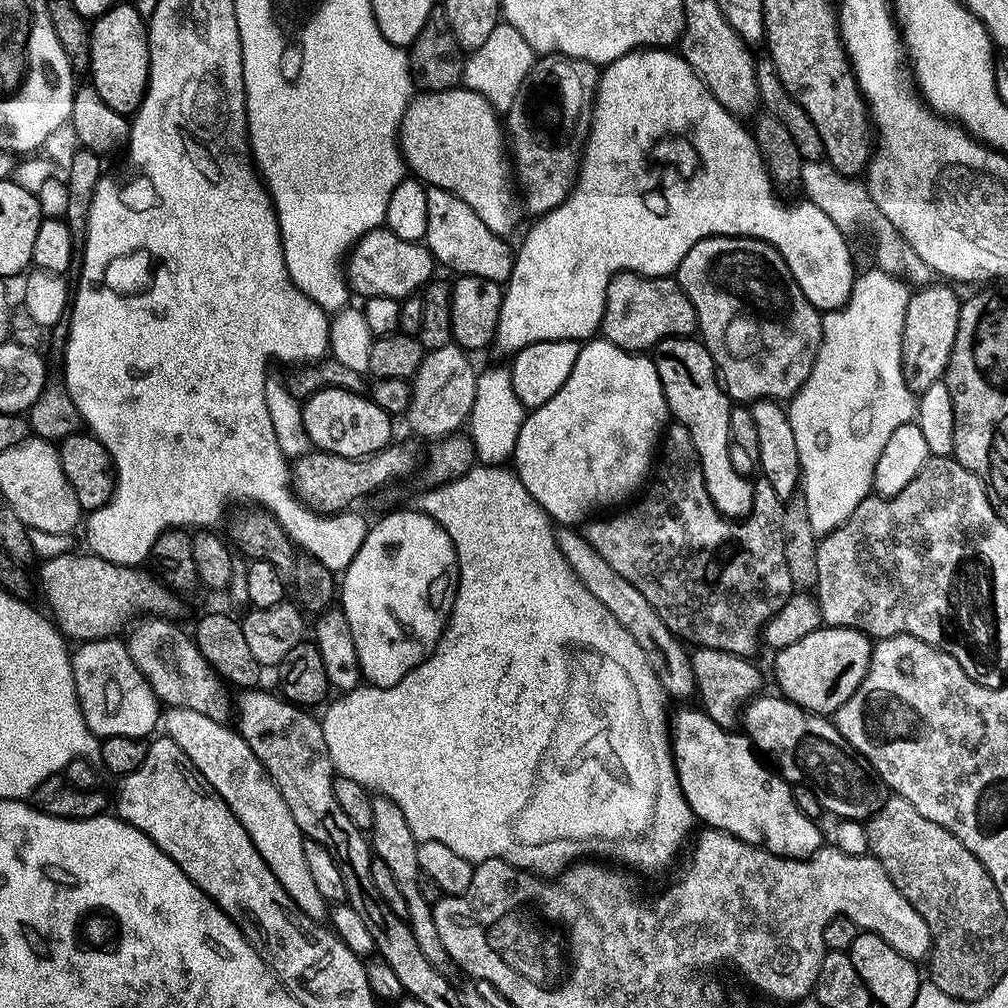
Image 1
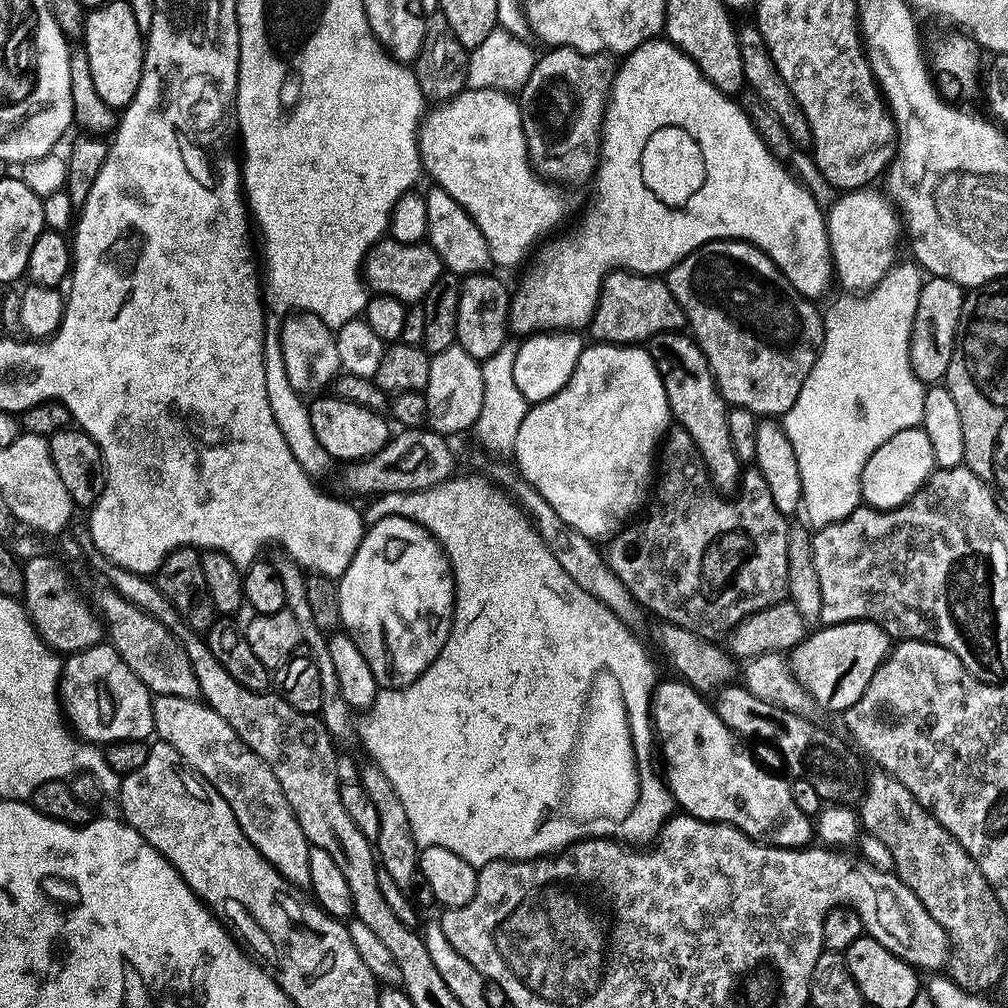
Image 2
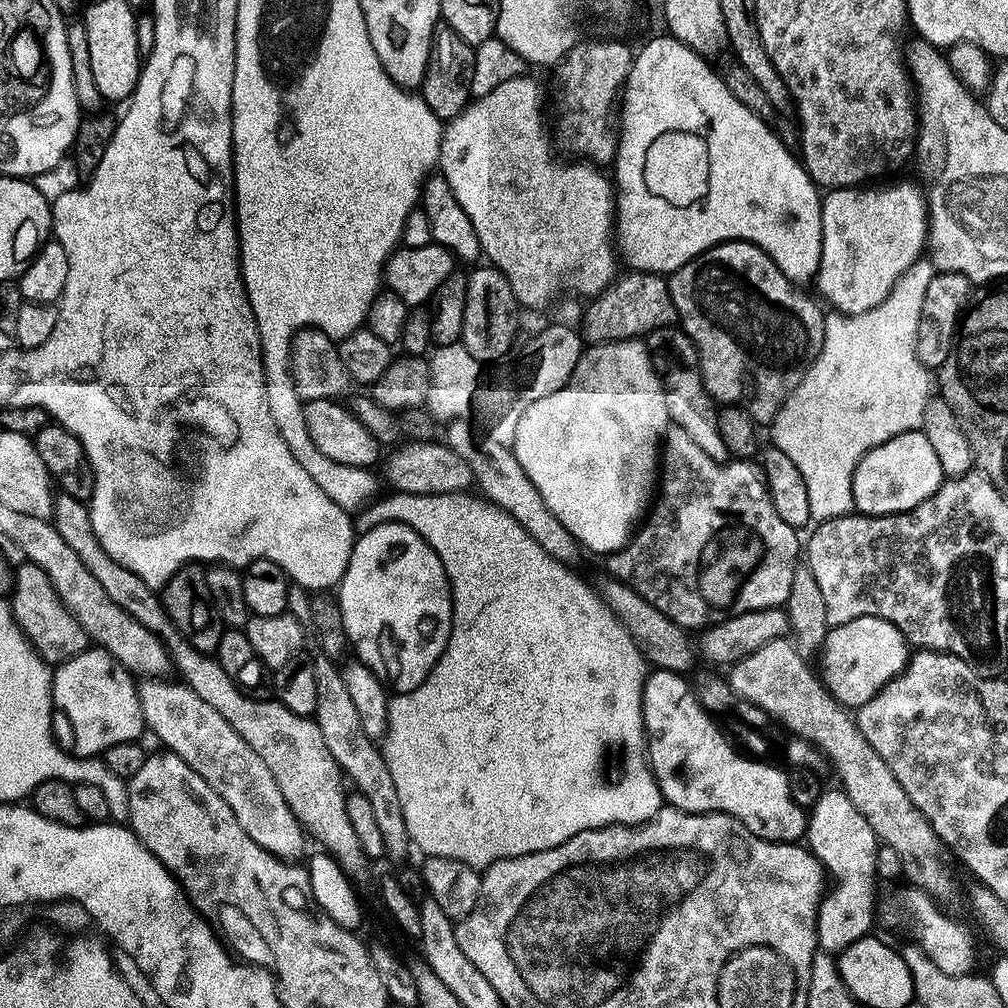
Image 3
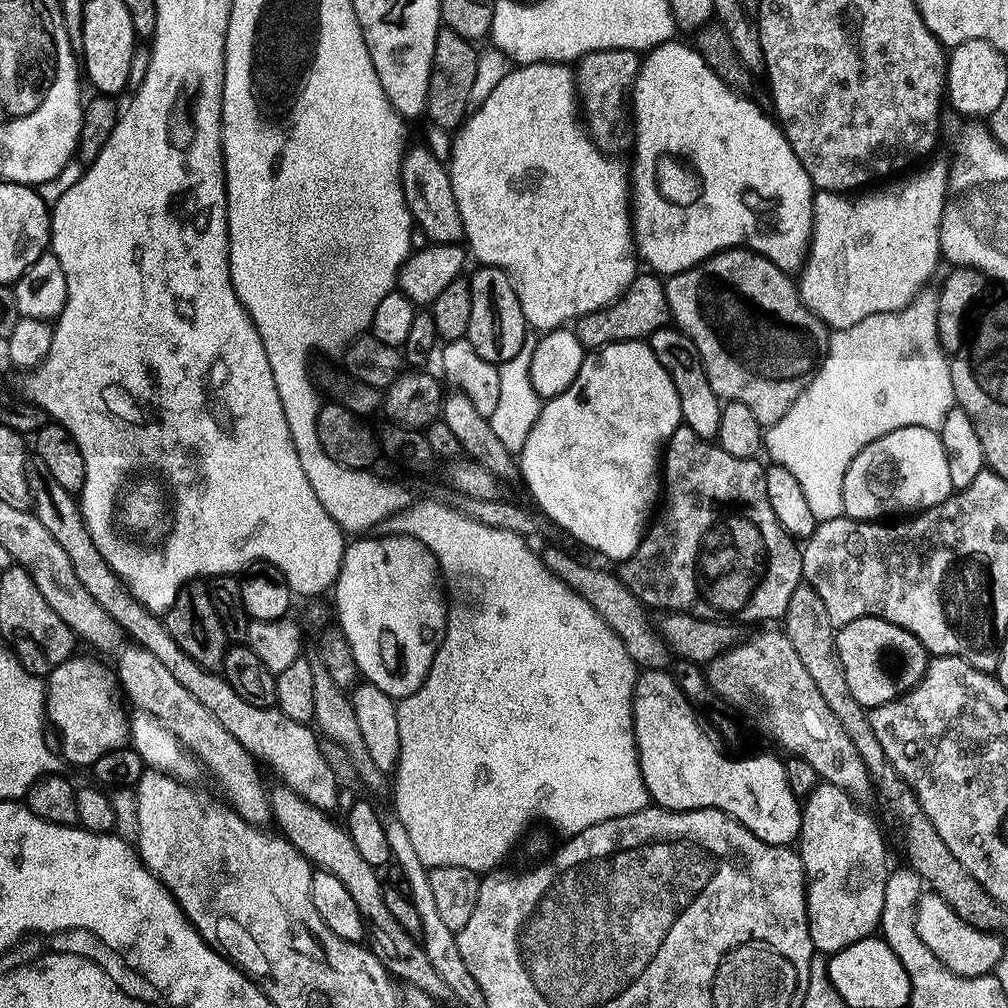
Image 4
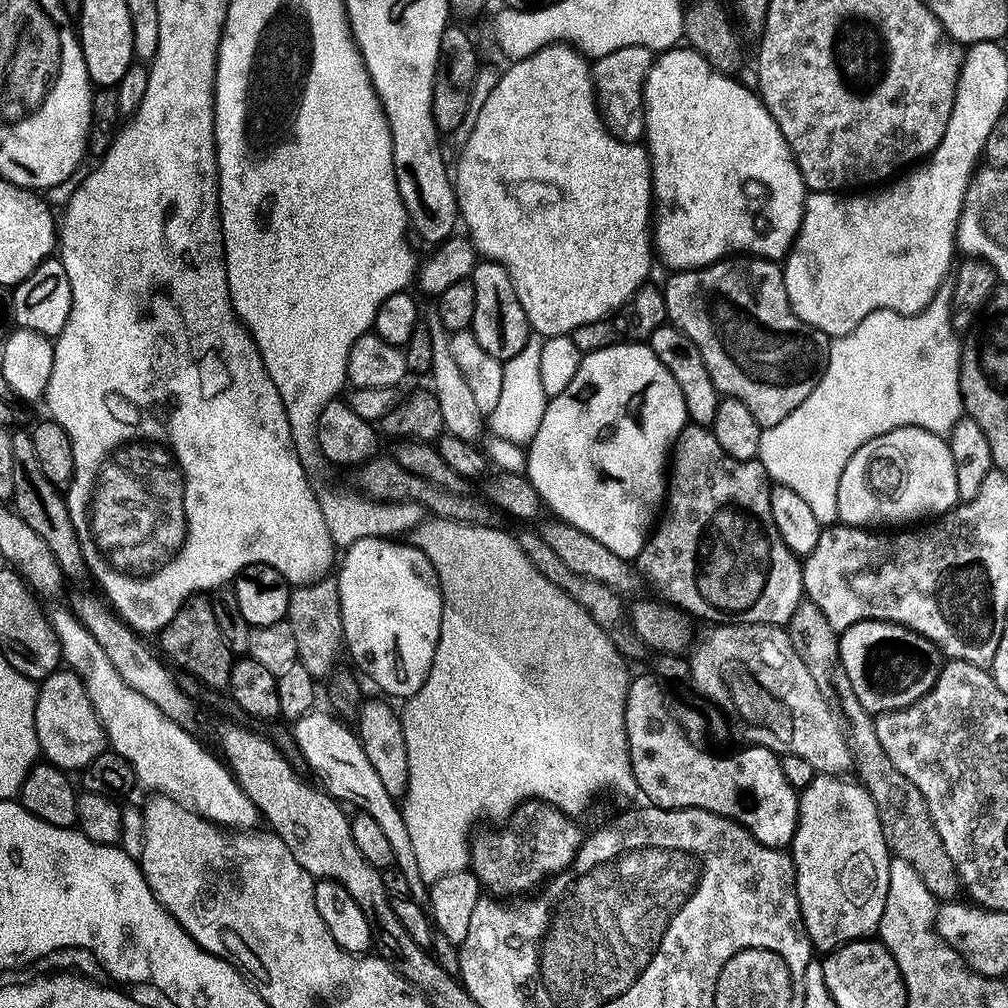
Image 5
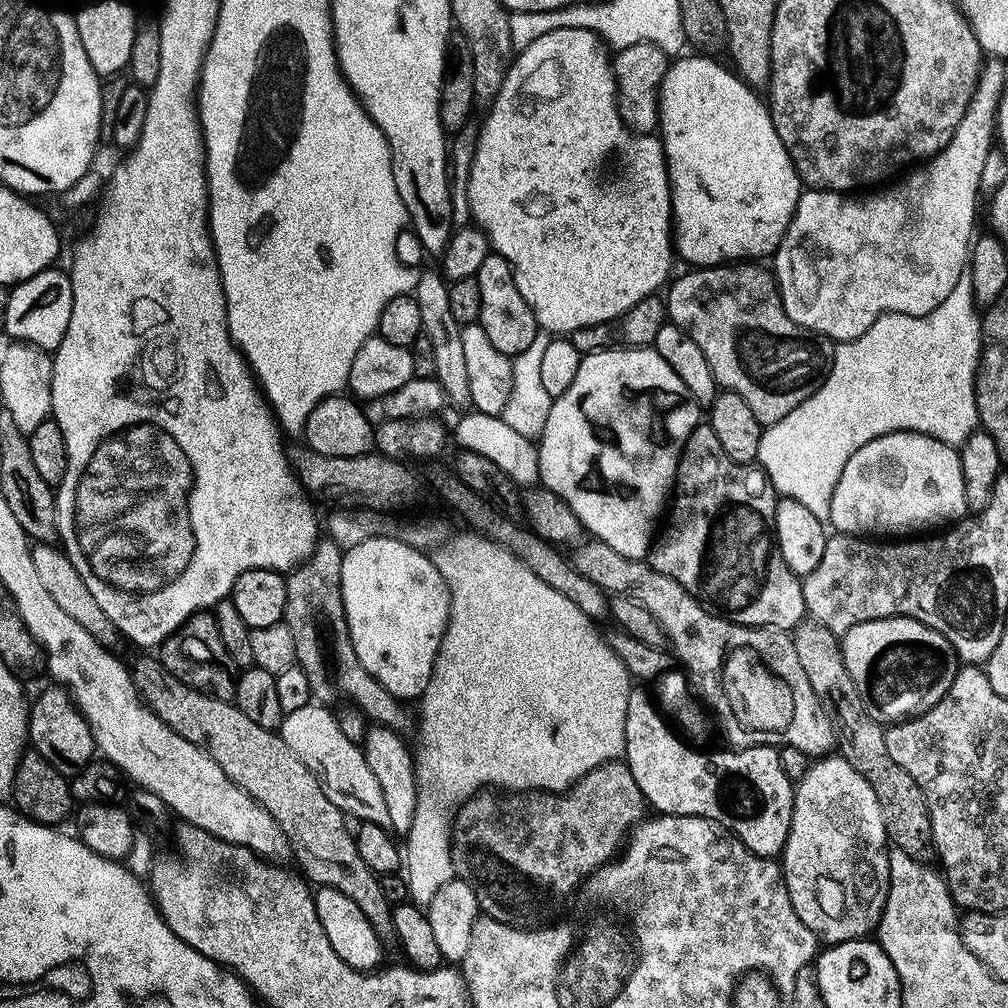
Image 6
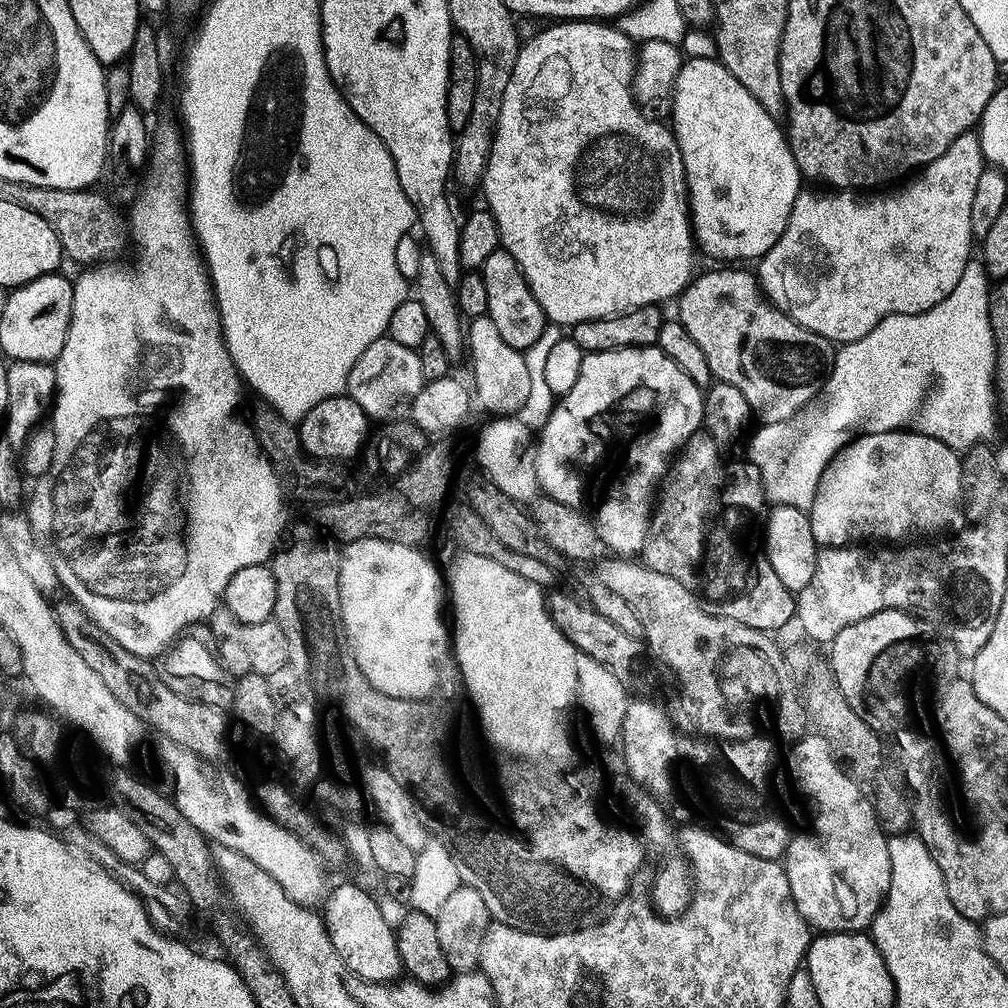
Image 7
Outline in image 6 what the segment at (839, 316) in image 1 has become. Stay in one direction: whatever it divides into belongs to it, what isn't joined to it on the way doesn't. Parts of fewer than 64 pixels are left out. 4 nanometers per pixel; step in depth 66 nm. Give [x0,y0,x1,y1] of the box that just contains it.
[758,274,982,521]

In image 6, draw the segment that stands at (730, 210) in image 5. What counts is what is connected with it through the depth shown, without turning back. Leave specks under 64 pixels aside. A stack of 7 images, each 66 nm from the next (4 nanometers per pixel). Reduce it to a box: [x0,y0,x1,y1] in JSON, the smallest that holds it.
[658,55,800,268]

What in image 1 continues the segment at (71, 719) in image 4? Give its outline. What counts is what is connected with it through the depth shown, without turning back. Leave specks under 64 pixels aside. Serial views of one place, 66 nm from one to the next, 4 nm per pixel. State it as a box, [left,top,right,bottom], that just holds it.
[71,638,162,738]

